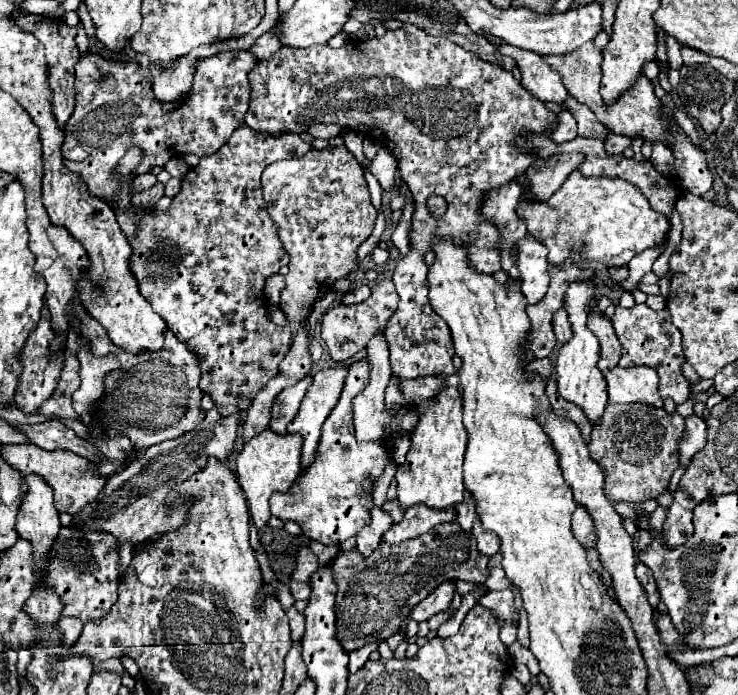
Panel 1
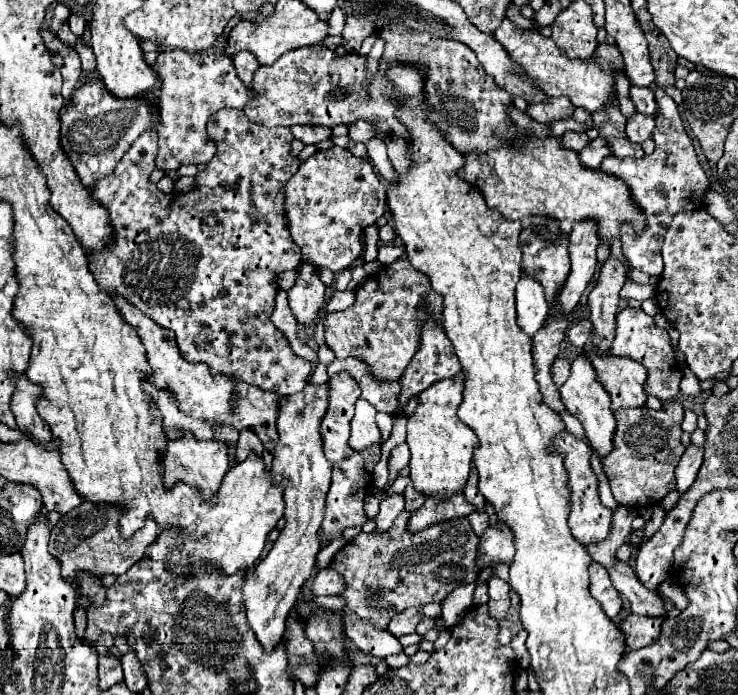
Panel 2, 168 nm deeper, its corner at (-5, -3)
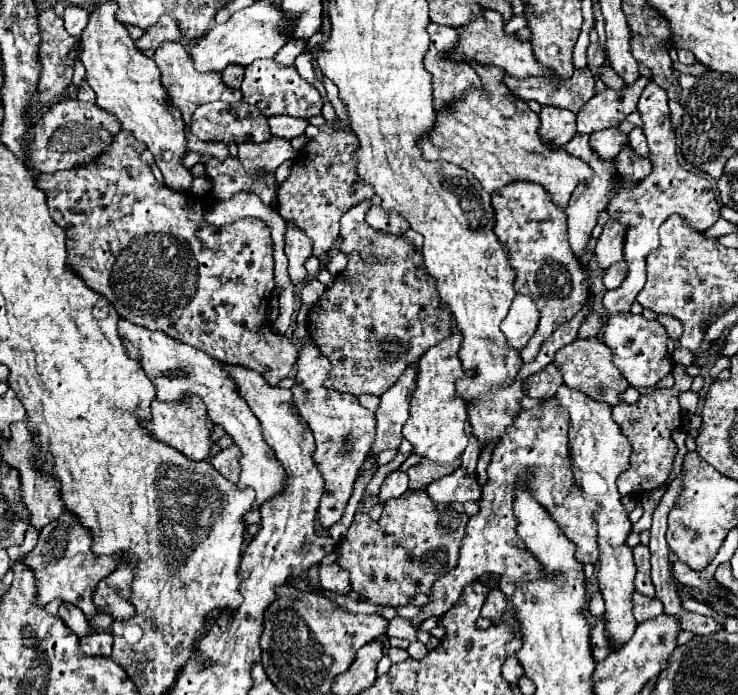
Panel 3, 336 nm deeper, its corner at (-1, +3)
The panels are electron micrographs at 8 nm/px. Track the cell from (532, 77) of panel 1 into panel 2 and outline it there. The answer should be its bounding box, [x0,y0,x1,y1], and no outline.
[528,97,574,123]

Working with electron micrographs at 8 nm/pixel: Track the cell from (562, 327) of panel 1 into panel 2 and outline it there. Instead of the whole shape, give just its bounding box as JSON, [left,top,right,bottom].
[566,319,592,347]

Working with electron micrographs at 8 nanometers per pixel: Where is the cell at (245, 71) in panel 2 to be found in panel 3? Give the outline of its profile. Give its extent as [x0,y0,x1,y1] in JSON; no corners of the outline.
[222,65,244,89]

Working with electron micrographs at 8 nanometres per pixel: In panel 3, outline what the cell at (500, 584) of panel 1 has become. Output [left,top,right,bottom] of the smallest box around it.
[480,589,508,621]

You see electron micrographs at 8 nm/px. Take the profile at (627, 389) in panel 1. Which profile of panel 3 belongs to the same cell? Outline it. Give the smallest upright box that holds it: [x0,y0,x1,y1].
[552,337,628,407]

